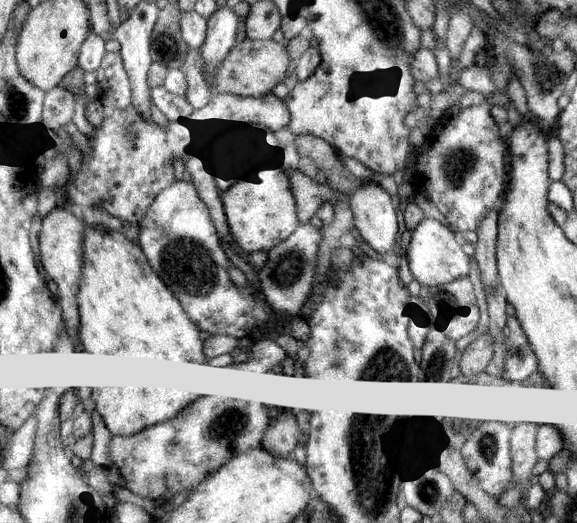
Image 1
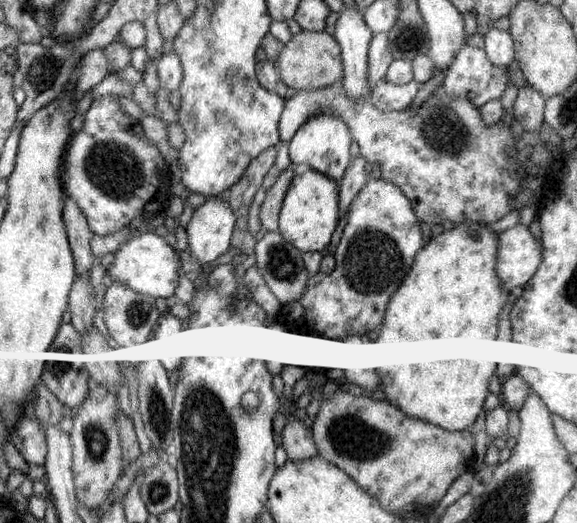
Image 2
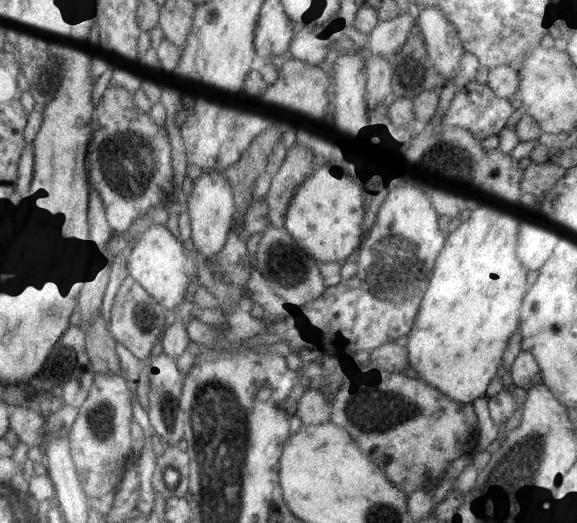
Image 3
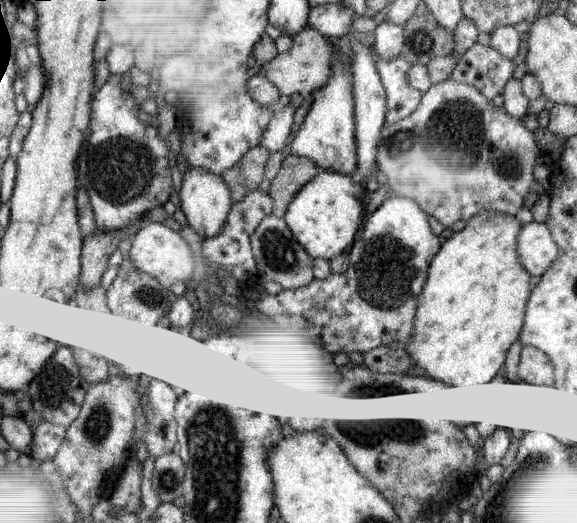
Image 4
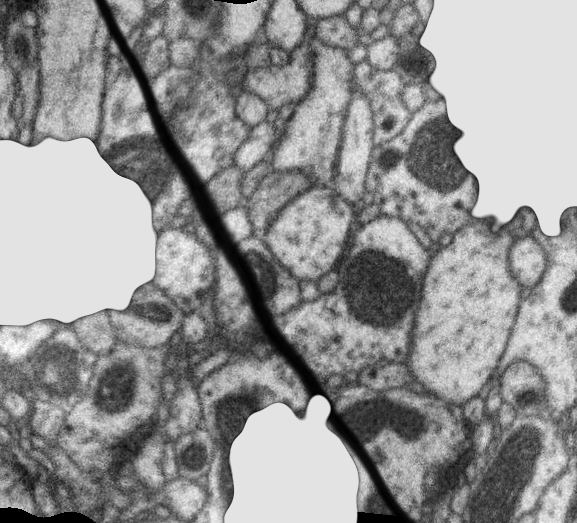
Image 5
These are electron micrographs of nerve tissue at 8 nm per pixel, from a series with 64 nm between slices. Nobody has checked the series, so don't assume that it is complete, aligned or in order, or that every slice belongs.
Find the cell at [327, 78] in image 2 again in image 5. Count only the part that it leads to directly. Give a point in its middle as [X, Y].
[290, 84]

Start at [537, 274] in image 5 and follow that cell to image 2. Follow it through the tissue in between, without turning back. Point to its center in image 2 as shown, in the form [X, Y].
[519, 257]

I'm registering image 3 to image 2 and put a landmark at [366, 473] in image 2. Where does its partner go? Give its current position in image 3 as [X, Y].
[376, 440]

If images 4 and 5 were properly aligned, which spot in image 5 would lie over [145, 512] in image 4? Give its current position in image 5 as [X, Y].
[161, 490]

